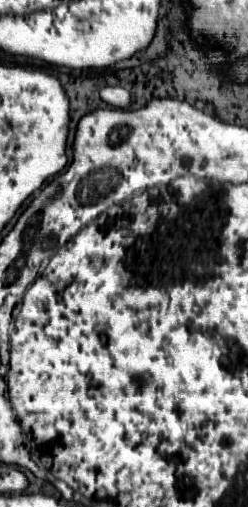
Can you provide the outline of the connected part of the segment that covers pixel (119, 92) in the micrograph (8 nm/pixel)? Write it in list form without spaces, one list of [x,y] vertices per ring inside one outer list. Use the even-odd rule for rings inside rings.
[[[104,87],[100,91],[100,97],[102,97],[102,101],[106,101],[108,105],[114,105],[114,107],[128,107],[130,105],[130,93],[122,87]]]

